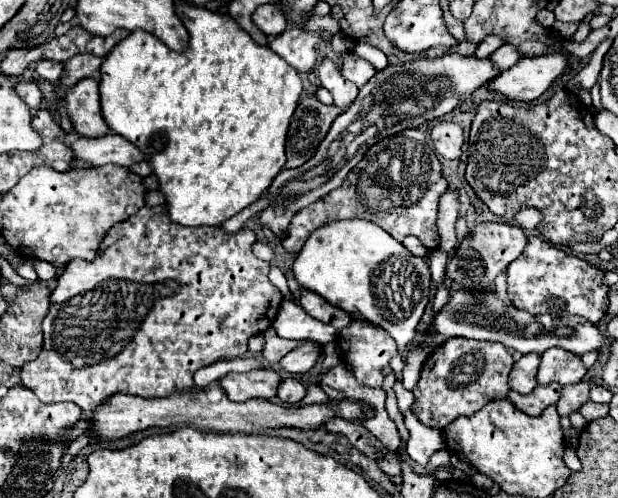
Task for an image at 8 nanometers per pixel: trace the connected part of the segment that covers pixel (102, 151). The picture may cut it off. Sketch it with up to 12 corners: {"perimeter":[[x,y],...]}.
{"perimeter":[[118,134],[78,138],[76,158],[94,166],[146,160],[134,144]]}

